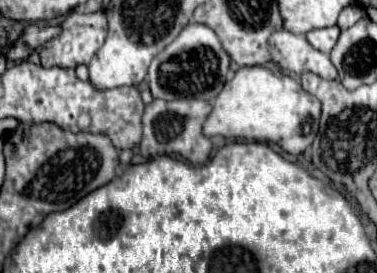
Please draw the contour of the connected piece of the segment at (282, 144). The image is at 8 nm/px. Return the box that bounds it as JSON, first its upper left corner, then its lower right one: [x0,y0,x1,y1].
[203,66,321,156]

